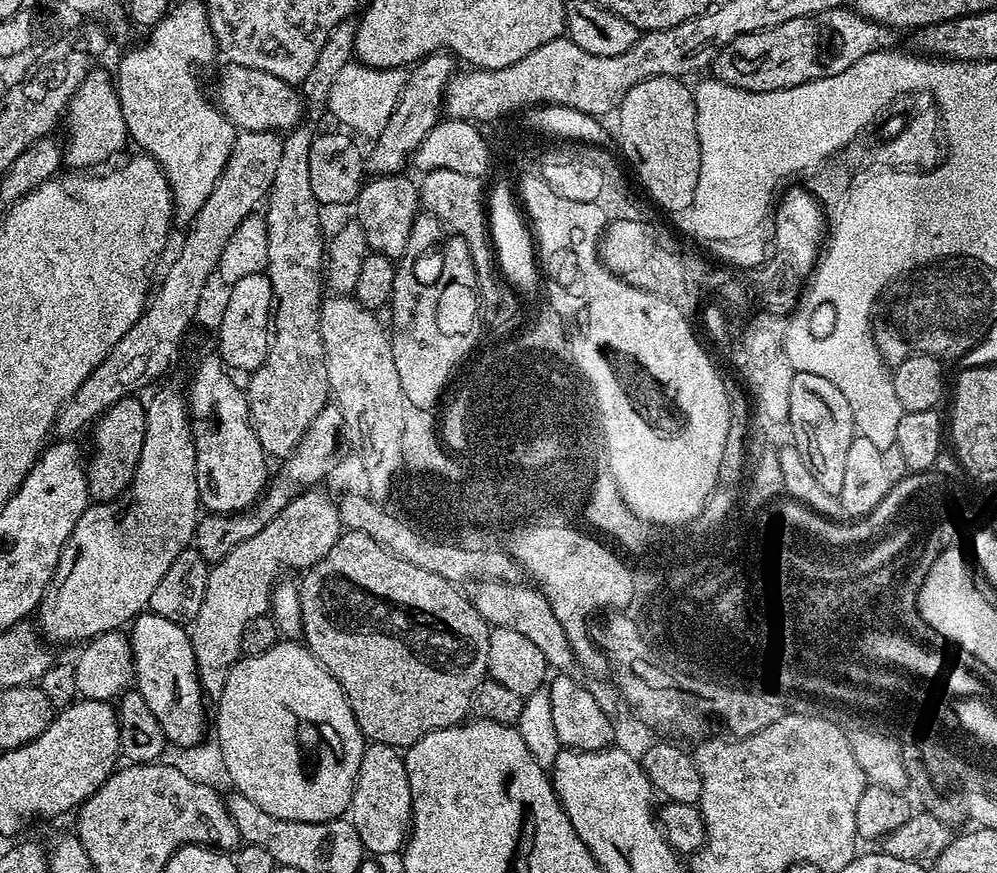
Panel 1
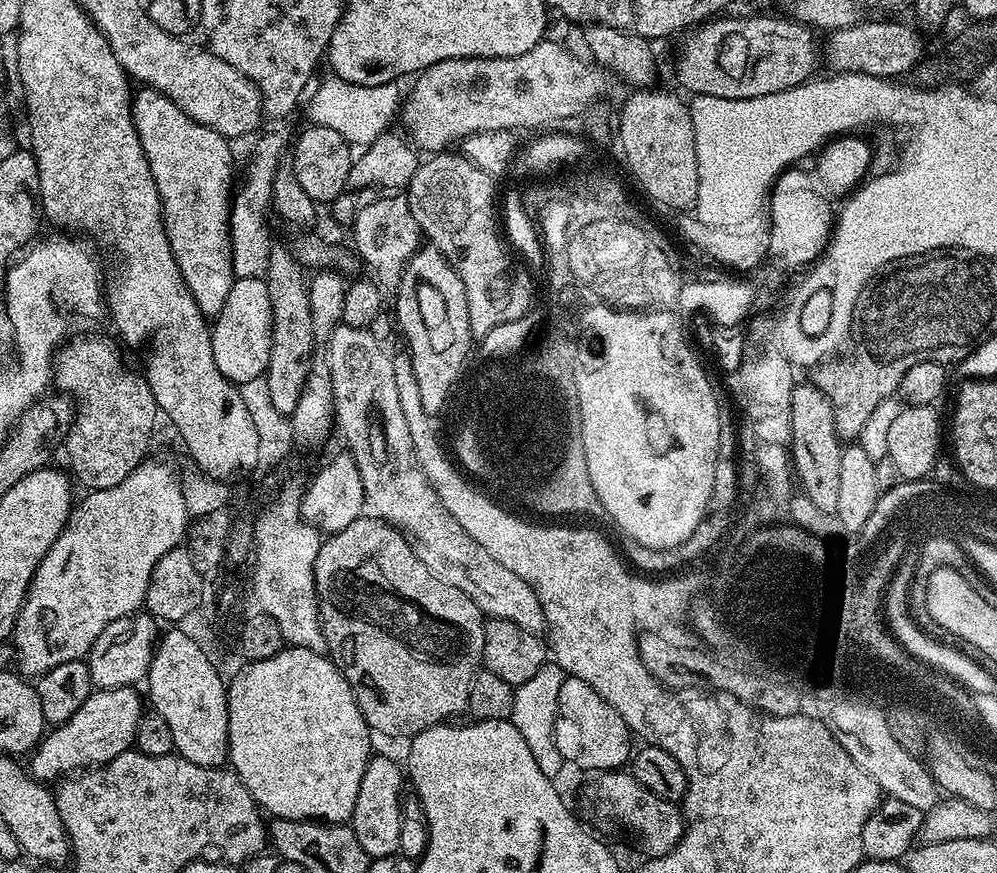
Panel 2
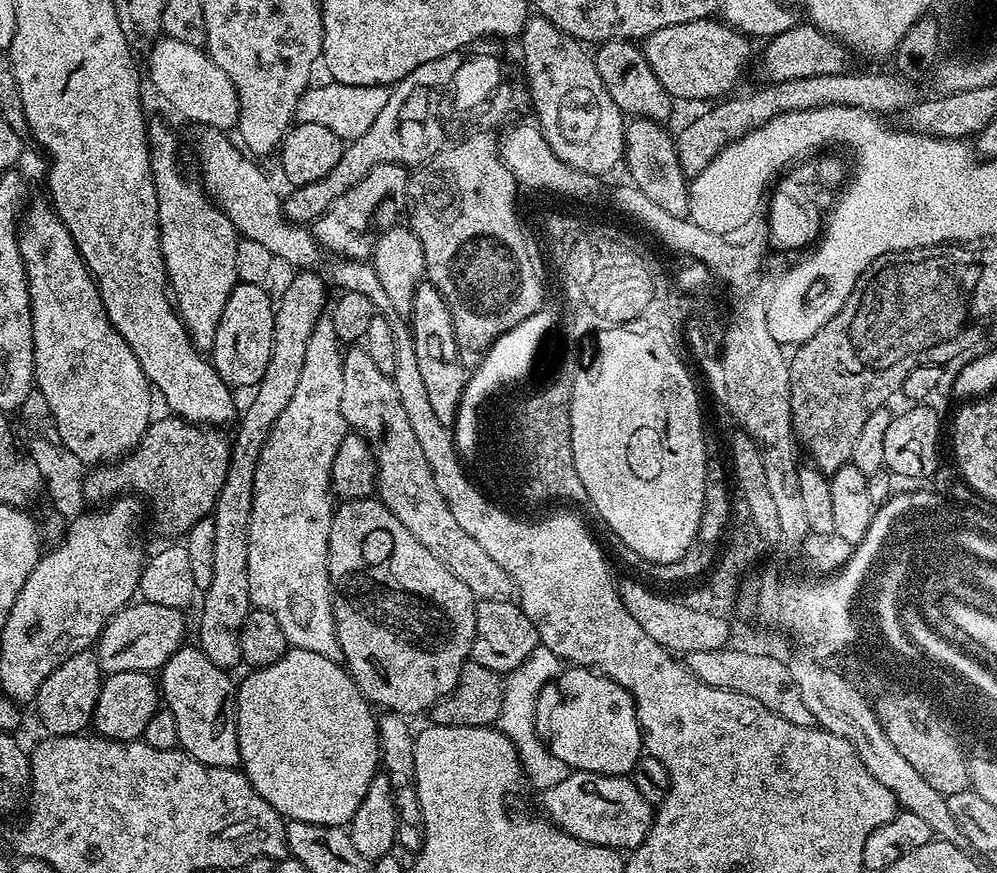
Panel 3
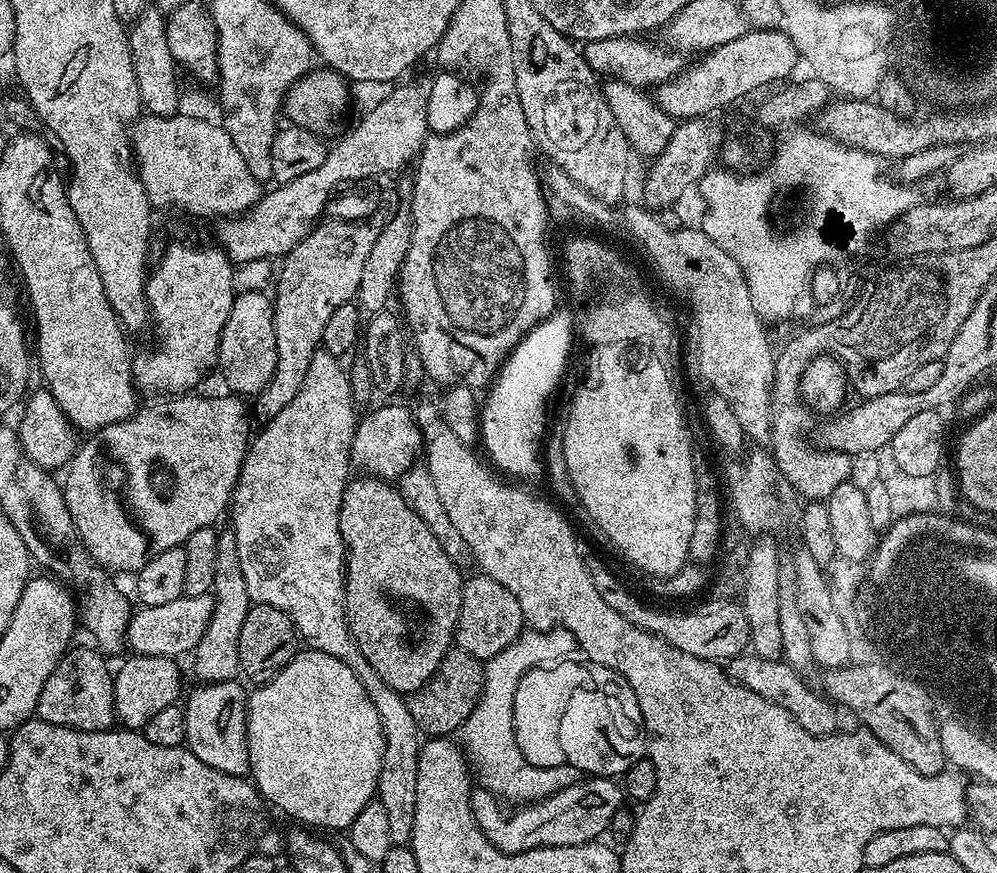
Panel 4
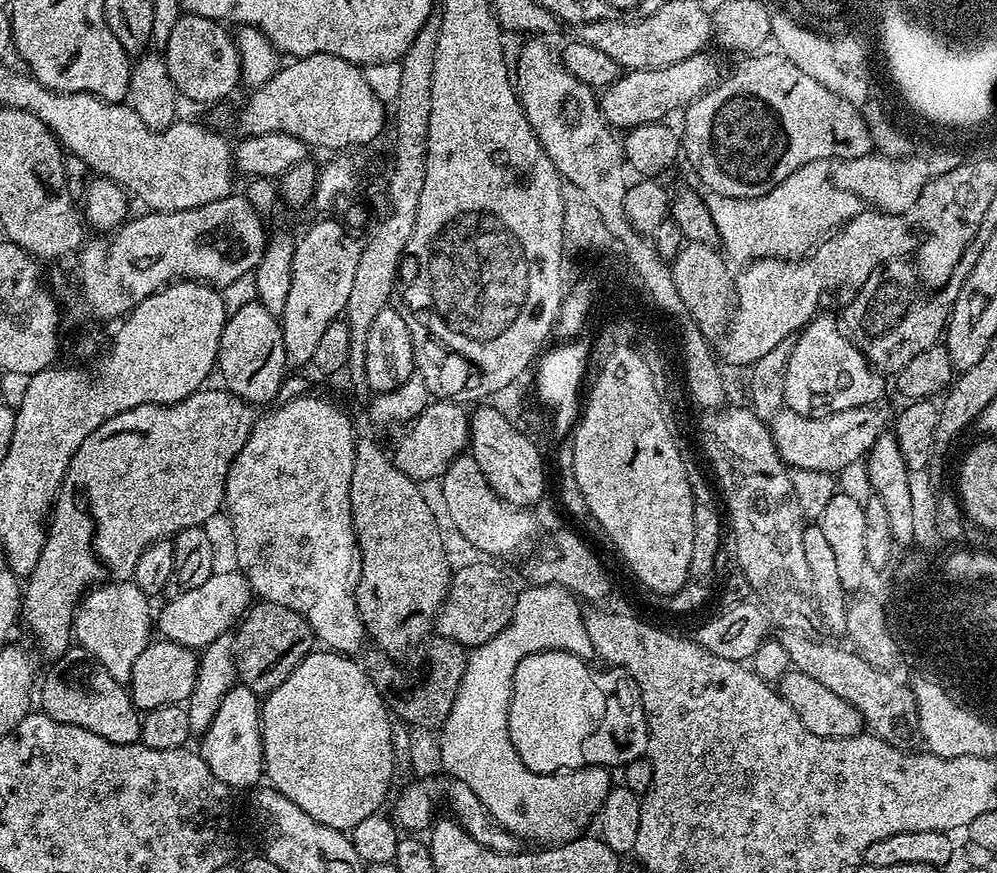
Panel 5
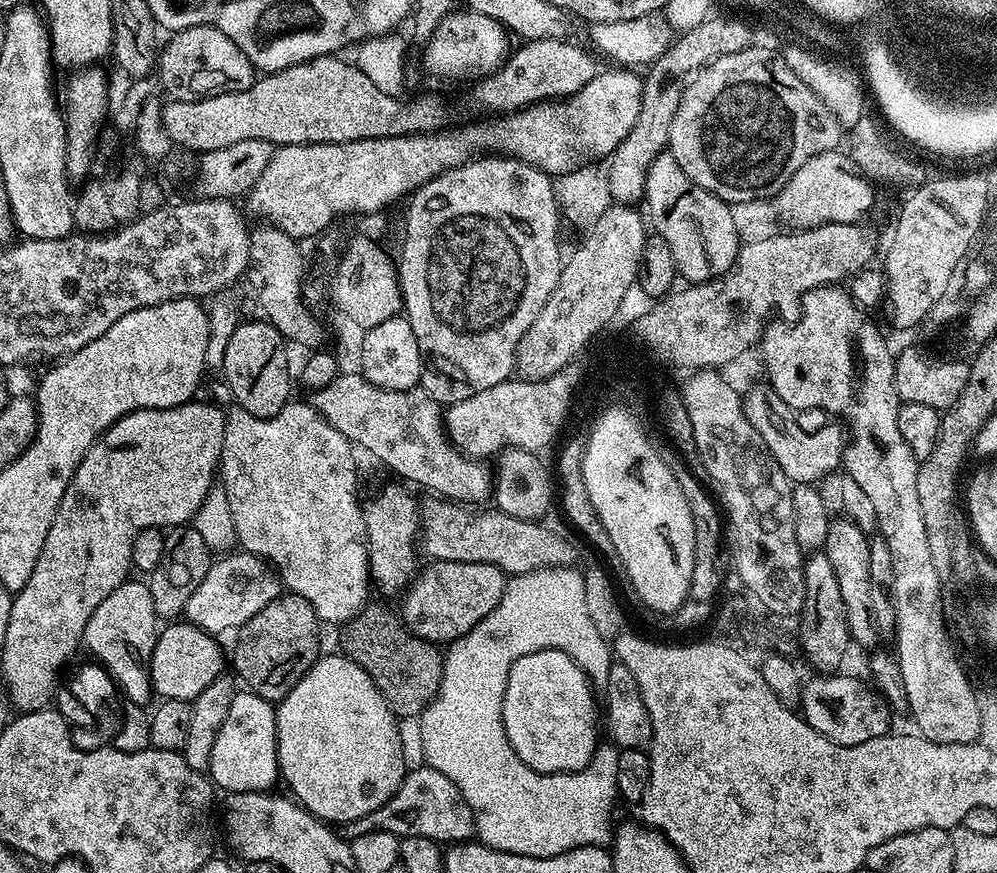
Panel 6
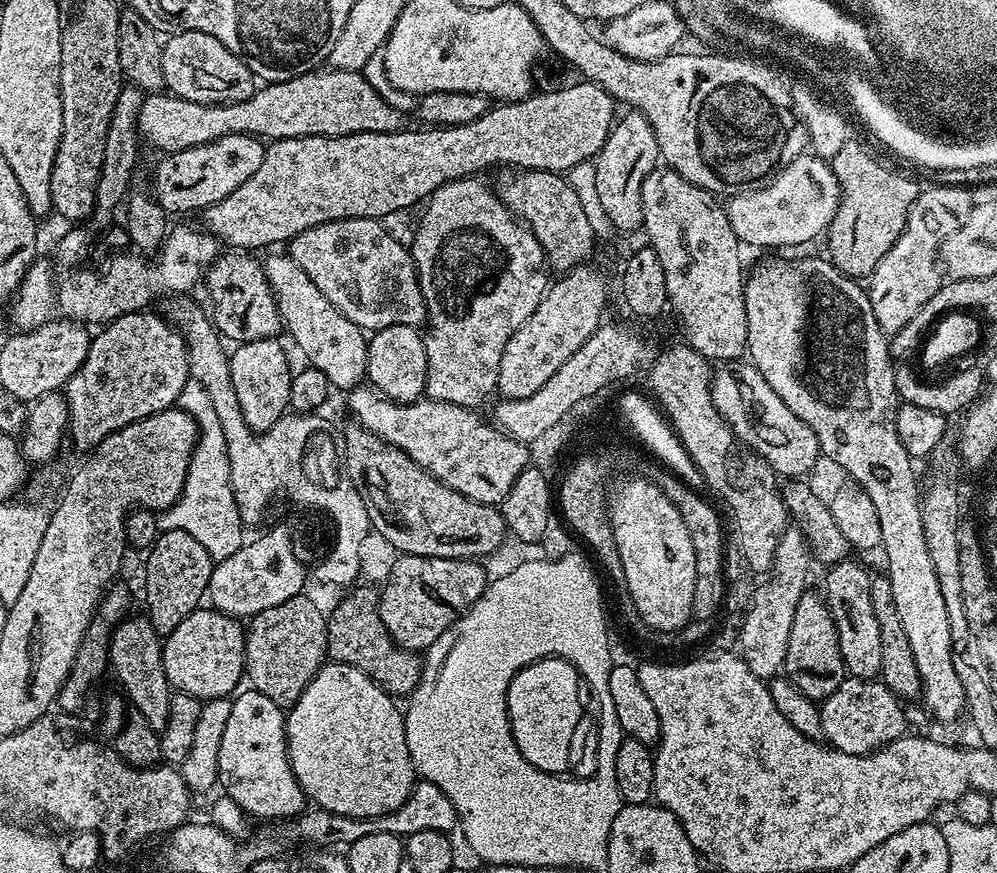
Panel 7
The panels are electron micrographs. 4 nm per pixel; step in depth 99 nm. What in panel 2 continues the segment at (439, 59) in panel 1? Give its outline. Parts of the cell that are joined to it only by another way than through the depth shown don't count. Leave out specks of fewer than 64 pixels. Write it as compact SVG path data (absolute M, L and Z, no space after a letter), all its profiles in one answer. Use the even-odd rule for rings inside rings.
M396 130L383 132L374 143L367 145L361 152L364 153L361 156L359 153L353 159L352 169L346 178L343 194L330 205L330 211L344 223L344 226L351 225L355 220L356 213L360 211L369 194L375 193L377 190L407 189L408 183L412 181L422 163L421 157L416 157L417 149L410 143L409 137L404 134L399 136ZM375 188L380 189L375 190ZM367 192L372 193L367 194Z

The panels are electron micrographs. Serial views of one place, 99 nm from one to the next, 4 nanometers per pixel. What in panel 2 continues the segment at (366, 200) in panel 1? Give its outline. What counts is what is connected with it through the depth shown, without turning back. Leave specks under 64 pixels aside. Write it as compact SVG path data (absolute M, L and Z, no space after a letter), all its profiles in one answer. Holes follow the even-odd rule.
M380 194L372 199L361 207L350 225L351 243L356 255L373 272L369 273L381 289L395 290L400 287L400 279L406 266L422 247L422 233L418 222L414 222L414 214L410 214L407 195Z

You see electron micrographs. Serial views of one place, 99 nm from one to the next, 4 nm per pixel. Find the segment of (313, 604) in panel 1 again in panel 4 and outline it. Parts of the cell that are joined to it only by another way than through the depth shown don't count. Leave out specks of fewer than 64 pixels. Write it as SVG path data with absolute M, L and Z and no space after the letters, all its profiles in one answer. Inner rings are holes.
M360 474L357 480L356 477L349 479L348 485L344 487L342 506L340 507L340 533L344 539L346 549L344 615L348 617L348 629L352 631L352 636L356 639L358 650L364 655L366 662L370 662L370 666L374 666L378 678L382 678L382 682L386 682L386 686L390 686L395 692L401 694L417 692L440 669L444 656L453 647L456 623L462 610L465 577L460 576L459 570L456 569L457 561L446 554L446 550L441 546L439 538L432 533L430 526L426 526L426 522L422 522L422 518L406 503L399 487L393 486L389 481L381 480L371 474Z

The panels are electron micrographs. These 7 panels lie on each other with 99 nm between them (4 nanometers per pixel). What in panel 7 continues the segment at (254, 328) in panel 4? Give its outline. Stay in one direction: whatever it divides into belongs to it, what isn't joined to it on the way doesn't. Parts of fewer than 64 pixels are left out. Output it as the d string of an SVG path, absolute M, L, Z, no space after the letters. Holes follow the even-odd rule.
M279 339L245 340L231 349L228 365L234 382L234 394L252 432L271 432L283 421L289 411L290 382L294 368L288 365L288 356Z

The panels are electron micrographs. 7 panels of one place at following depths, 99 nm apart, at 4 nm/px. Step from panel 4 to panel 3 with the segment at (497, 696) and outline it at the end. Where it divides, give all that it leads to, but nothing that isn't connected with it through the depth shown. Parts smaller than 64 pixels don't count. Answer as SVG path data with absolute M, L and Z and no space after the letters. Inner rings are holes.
M541 646L533 650L530 658L522 662L522 666L518 666L503 677L504 693L498 727L500 732L506 734L506 738L510 738L510 742L516 747L523 775L527 783L529 780L536 790L558 786L558 782L562 782L562 778L566 778L570 771L566 762L557 758L545 741L544 744L540 741L541 733L536 727L536 703L540 692L547 684L559 681L560 673L565 671L565 668L565 661L561 660L558 654Z

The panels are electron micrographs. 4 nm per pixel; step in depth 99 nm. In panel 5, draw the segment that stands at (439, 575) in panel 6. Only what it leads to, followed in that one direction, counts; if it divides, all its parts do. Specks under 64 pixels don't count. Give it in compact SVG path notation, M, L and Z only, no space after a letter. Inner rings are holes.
M480 558L477 564L464 564L460 569L451 573L448 581L448 591L444 595L443 603L440 604L434 616L434 628L437 633L454 642L467 646L469 649L476 648L479 644L485 644L491 636L496 636L508 624L510 619L510 596L508 600L508 580L500 568L495 568L495 563Z

